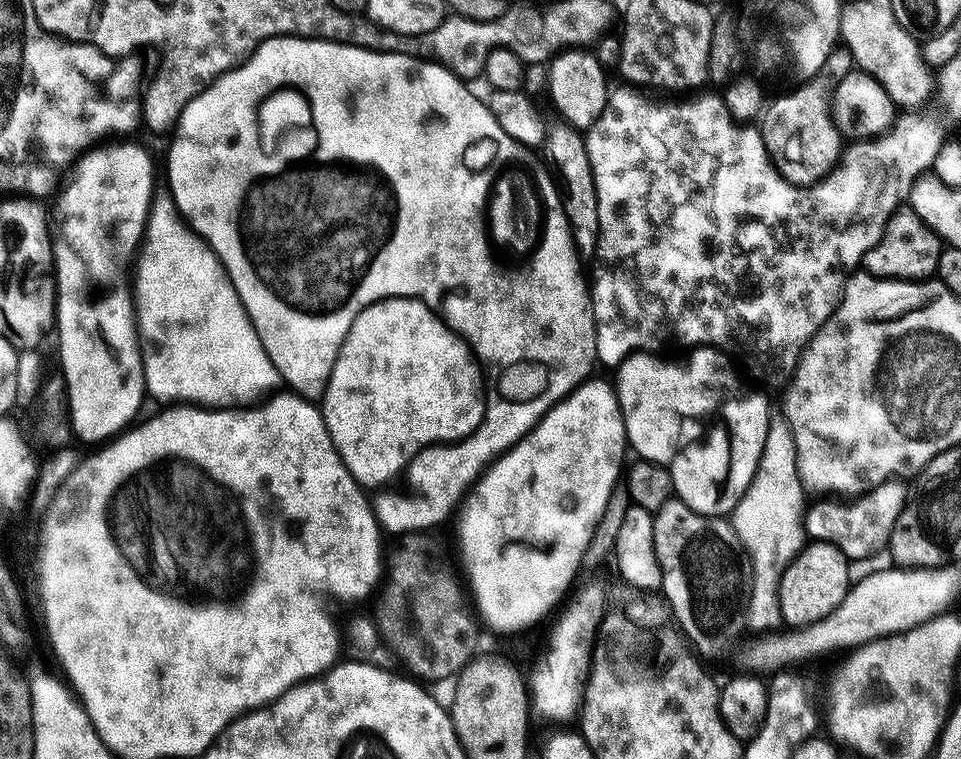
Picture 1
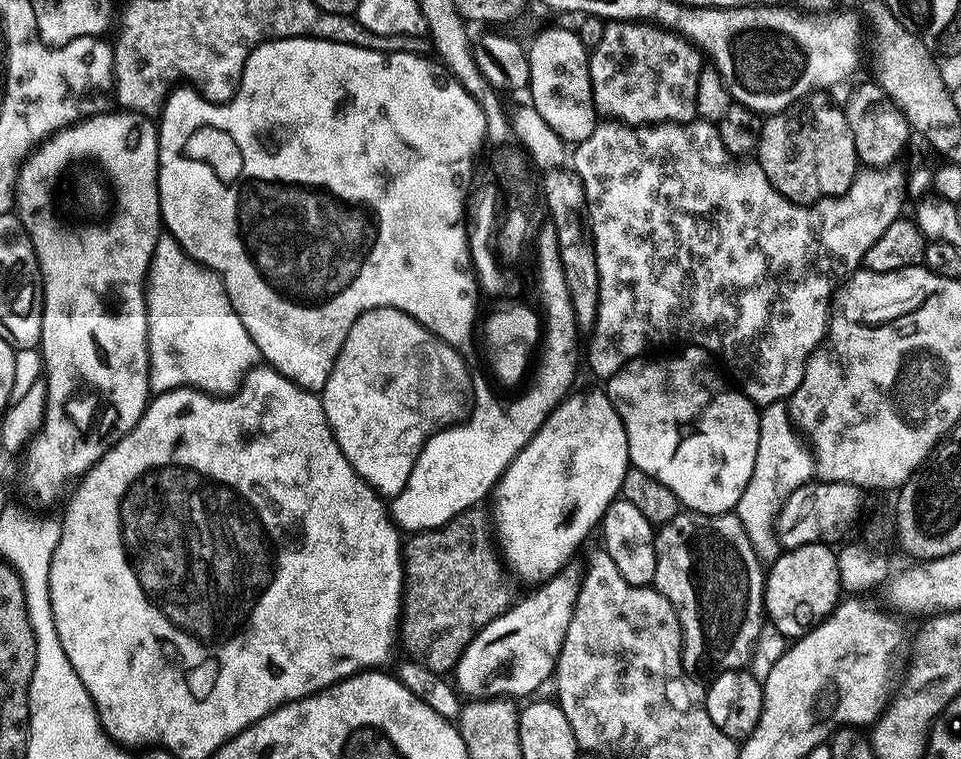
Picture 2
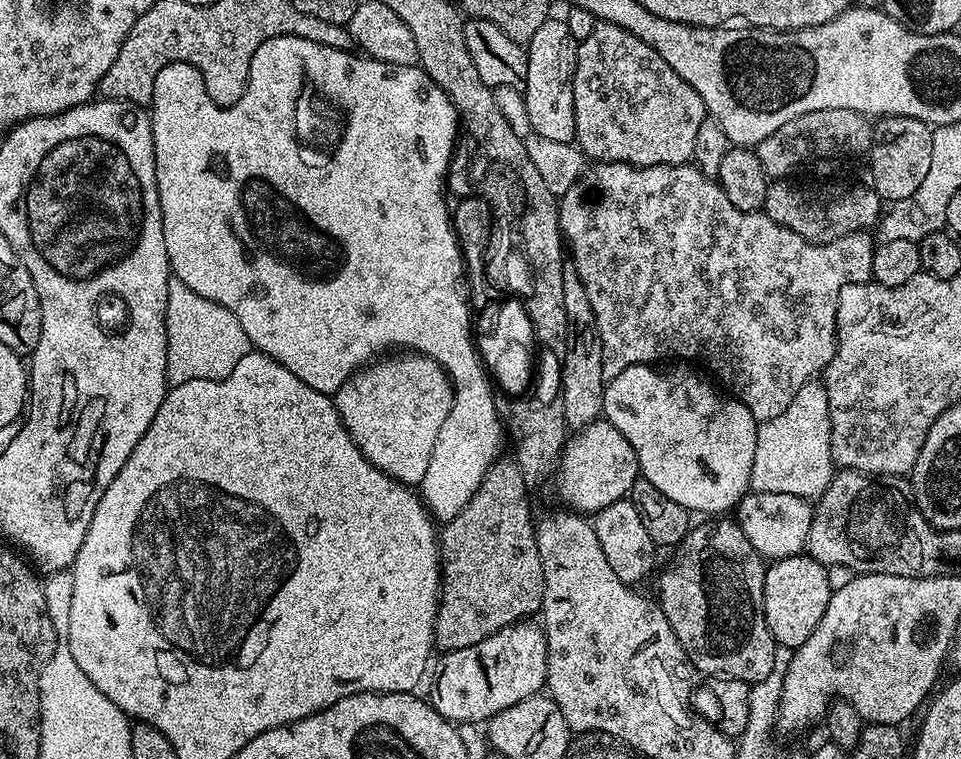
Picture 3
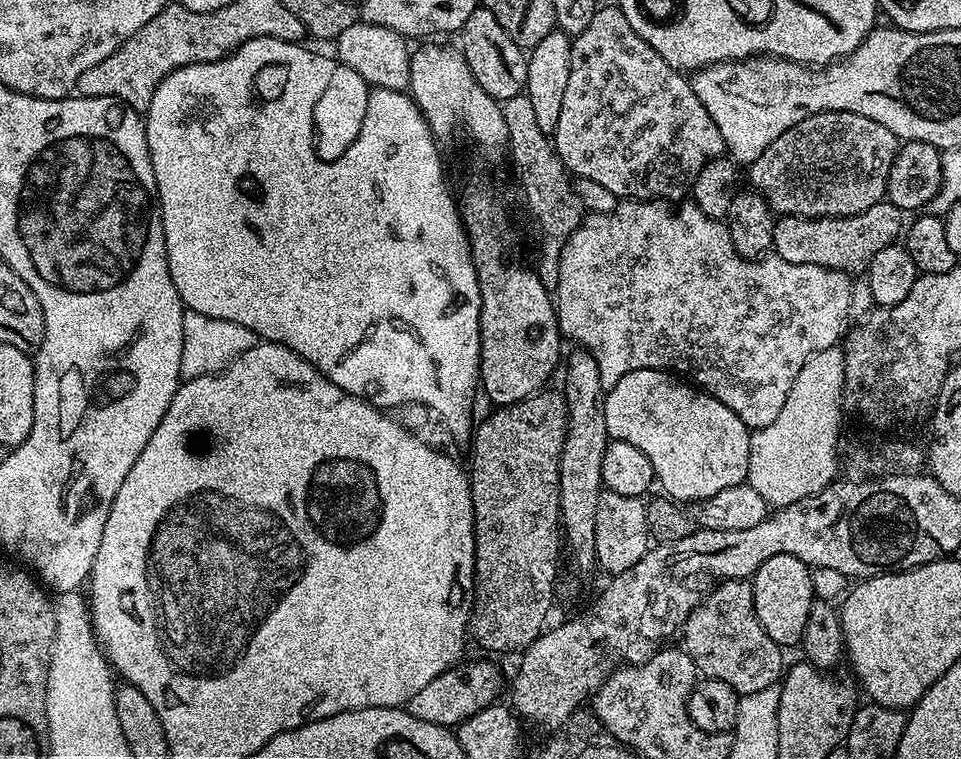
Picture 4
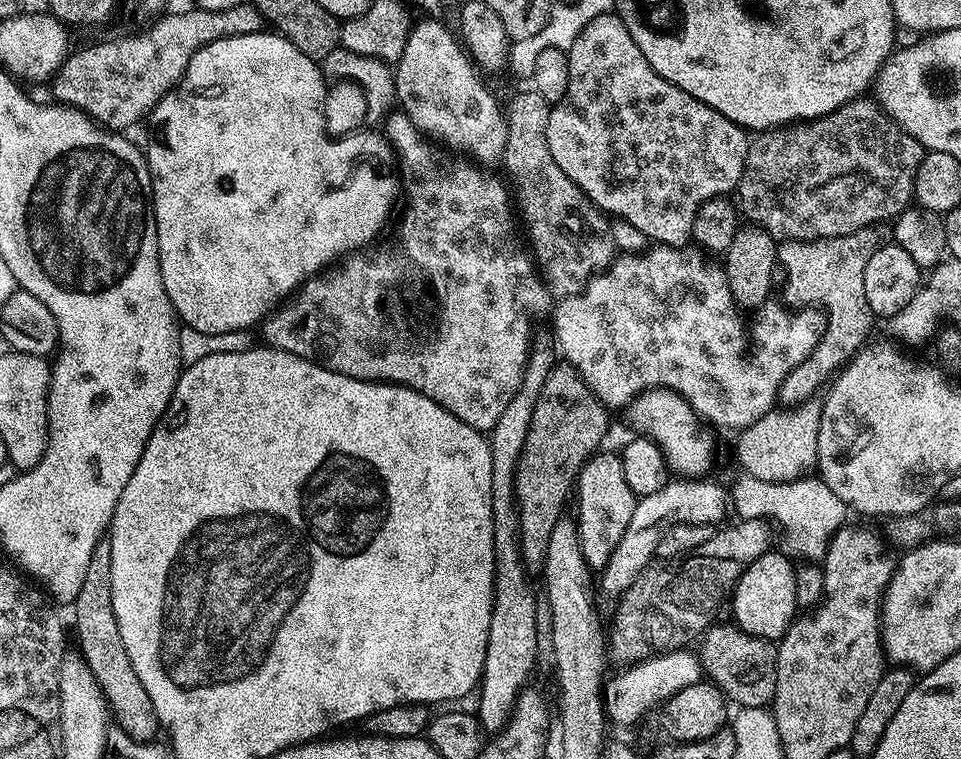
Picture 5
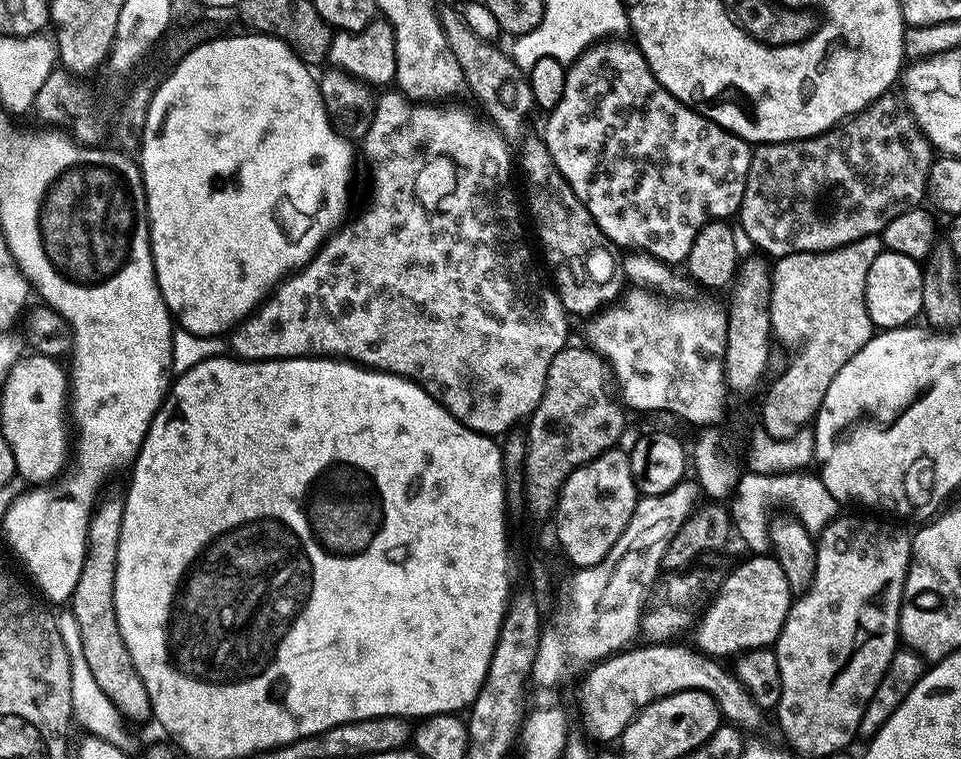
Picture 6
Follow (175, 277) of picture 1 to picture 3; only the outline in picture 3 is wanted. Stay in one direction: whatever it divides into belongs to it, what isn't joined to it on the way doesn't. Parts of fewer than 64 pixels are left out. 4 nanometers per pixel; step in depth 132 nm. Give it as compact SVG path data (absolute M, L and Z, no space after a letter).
M175 278L168 281L164 325L168 331L168 383L172 386L188 380L224 380L250 351L248 335L236 315L218 302L194 294Z

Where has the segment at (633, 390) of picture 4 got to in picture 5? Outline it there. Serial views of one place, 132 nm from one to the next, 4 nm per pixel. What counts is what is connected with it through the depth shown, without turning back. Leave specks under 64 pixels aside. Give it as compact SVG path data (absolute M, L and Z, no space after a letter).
M667 388L649 389L634 398L624 414L635 435L653 440L659 446L671 473L682 478L700 478L709 473L716 452L712 430L680 393Z

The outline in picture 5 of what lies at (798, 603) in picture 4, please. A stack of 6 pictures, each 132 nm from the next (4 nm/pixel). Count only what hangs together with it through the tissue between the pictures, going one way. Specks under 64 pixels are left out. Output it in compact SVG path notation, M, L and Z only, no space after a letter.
M769 550L761 554L740 575L740 581L730 597L730 608L736 615L739 628L752 636L771 641L782 637L798 616L796 603L796 568L793 561L780 550Z

